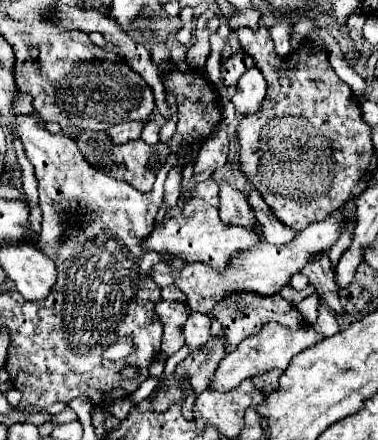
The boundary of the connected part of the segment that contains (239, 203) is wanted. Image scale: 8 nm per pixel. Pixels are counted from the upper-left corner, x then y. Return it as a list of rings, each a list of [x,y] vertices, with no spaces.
[[[221,183],[221,205],[219,205],[219,217],[231,225],[239,227],[257,227],[257,219],[247,203],[245,193],[235,189],[229,183]]]

